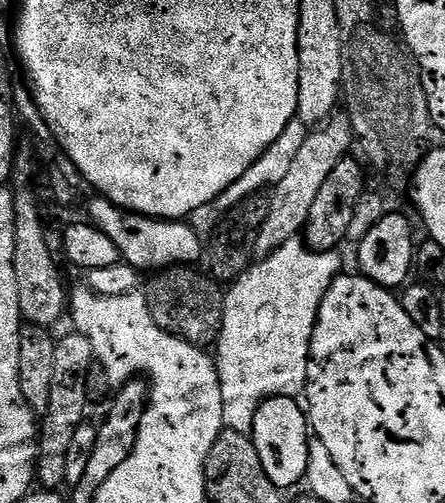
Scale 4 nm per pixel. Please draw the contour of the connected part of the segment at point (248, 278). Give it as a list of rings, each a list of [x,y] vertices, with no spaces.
[[[300,239],[287,241],[270,256],[257,260],[257,265],[255,262],[243,275],[231,282],[224,294],[220,340],[214,346],[227,428],[251,434],[254,415],[267,397],[296,397],[303,394],[304,386],[308,383],[308,352],[320,314],[320,304],[333,279],[341,276],[340,255],[336,251],[315,253]]]

